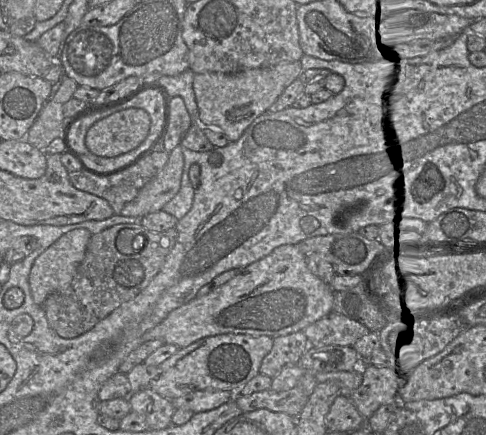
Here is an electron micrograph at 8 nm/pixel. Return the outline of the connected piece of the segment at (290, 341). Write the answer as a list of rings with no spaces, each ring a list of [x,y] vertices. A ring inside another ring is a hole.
[[[303,331],[274,337],[273,347],[263,358],[259,373],[275,377],[283,367],[298,364],[308,347],[309,342]]]

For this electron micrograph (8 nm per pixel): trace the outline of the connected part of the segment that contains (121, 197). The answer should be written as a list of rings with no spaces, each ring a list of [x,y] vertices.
[[[153,148],[139,155],[126,169],[118,173],[100,176],[79,170],[69,173],[69,180],[75,188],[105,199],[113,212],[120,215],[124,205],[137,196],[140,189],[166,165],[168,158],[167,151],[162,148]]]

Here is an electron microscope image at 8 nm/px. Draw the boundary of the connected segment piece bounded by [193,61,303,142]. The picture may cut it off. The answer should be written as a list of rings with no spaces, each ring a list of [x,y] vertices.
[[[293,61],[236,73],[196,73],[193,91],[198,107],[197,121],[202,126],[221,130],[229,142],[237,141],[246,128],[270,108],[302,71],[300,61]]]

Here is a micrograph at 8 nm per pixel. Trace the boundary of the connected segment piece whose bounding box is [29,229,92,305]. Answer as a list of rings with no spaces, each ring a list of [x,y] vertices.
[[[87,229],[69,231],[63,234],[36,258],[29,274],[30,291],[36,304],[43,305],[50,293],[70,287],[77,268],[84,259],[91,236],[92,234]]]

